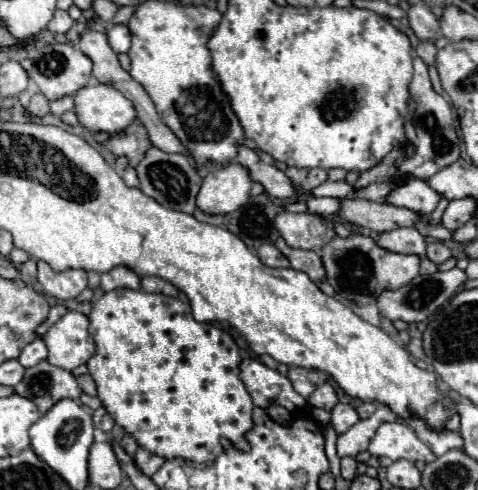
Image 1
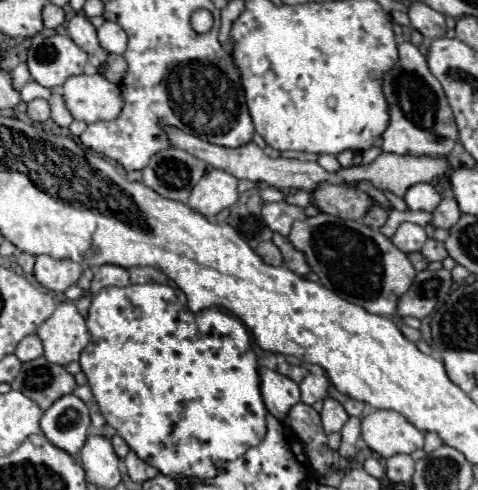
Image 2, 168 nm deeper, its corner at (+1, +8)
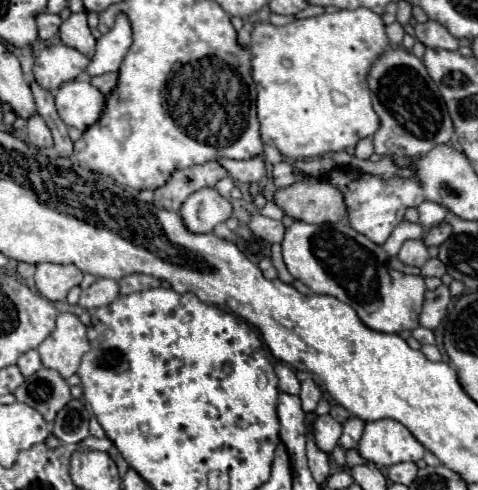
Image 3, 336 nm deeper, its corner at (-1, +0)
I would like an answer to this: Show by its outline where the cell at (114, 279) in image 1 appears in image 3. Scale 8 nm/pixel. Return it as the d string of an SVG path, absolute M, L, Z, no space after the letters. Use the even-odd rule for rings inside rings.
M100 278L90 288L82 290L78 306L92 310L92 308L108 306L116 298L118 298L118 282L110 280L110 278Z

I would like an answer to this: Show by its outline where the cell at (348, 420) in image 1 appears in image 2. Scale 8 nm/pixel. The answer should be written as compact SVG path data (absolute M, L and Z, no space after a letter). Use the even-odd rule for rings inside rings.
M334 398L324 400L324 408L322 408L320 416L322 416L322 424L324 424L326 434L340 432L344 428L344 424L348 422L348 418L350 418L348 412L344 410L344 406Z

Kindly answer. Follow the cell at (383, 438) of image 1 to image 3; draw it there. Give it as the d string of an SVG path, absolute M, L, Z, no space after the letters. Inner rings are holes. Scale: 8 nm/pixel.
M378 420L366 424L358 452L376 466L394 466L408 460L418 462L424 456L424 446L400 422Z

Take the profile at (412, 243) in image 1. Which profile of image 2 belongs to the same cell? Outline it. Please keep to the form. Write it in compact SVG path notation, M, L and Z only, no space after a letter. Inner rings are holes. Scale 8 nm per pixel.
M404 222L404 224L398 226L396 234L394 234L390 240L392 240L392 244L394 244L398 250L410 254L410 252L422 250L422 246L424 246L424 242L426 242L426 232L424 232L424 228L418 226L418 224Z

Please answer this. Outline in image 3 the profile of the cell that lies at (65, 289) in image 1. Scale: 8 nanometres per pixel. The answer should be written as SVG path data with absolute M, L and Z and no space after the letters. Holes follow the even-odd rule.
M38 264L34 280L38 292L44 298L48 298L50 302L58 302L66 300L68 290L82 282L82 272L74 264Z

